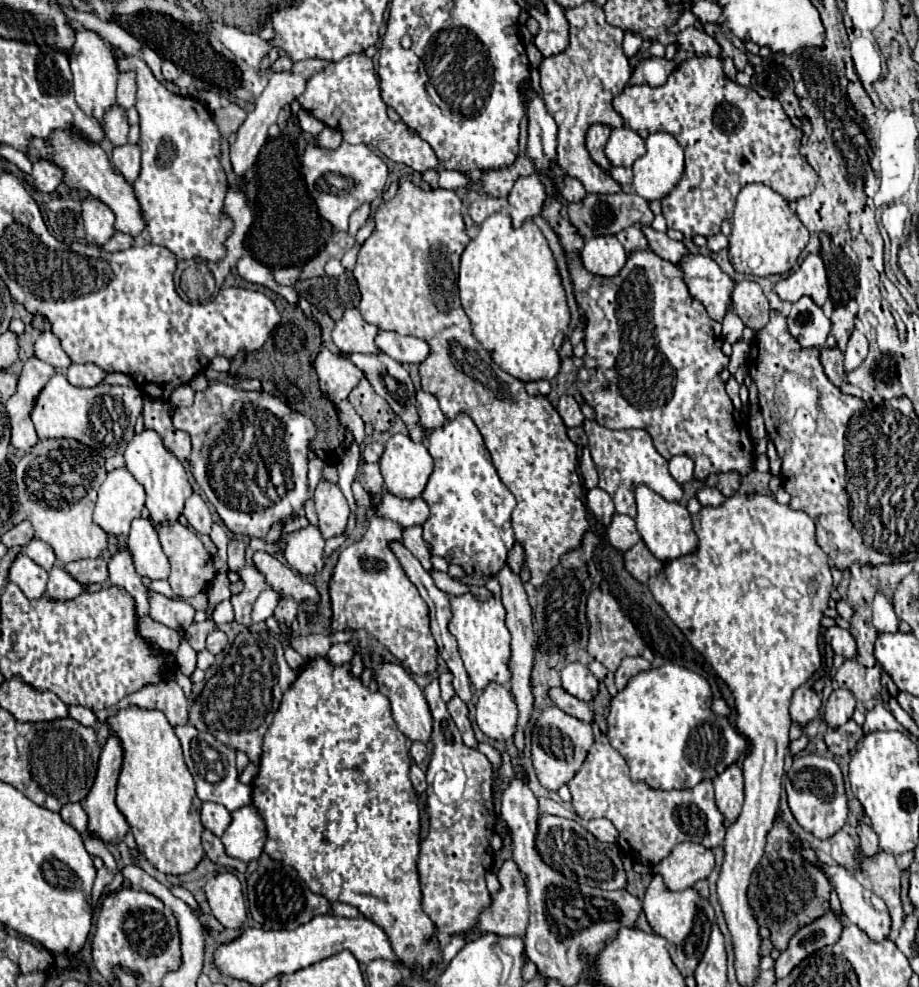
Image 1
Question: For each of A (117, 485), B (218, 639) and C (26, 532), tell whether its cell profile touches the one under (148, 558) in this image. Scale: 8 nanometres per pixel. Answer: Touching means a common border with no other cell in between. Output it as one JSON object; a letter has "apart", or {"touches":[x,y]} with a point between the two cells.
{"A":{"touches":[130,525]},"B":"apart","C":"apart"}

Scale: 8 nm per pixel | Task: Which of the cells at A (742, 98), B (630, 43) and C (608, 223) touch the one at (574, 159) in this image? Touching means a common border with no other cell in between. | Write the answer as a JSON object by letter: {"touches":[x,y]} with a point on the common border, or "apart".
{"A":{"touches":[614,108]},"B":{"touches":[622,46]},"C":{"touches":[605,193]}}

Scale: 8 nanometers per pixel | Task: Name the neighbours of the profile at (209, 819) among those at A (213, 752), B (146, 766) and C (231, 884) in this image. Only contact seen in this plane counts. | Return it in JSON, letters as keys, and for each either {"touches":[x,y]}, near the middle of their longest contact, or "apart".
{"A":{"touches":[218,803]},"B":{"touches":[200,817]},"C":"apart"}

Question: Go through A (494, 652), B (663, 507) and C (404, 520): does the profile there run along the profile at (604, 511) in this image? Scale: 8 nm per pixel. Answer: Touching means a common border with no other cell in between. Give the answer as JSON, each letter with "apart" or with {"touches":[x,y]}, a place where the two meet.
{"A":"apart","B":"apart","C":"apart"}

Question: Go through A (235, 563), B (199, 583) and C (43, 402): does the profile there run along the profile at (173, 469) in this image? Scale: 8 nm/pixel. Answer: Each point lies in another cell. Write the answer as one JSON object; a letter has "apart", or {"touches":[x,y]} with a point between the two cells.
{"A":"apart","B":{"touches":[165,521]},"C":{"touches":[128,442]}}

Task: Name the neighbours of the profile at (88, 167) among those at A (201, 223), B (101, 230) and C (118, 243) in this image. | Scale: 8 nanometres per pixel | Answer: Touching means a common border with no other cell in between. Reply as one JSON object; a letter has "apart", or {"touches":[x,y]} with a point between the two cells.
{"A":{"touches":[141,210]},"B":{"touches":[107,206]},"C":{"touches":[126,234]}}

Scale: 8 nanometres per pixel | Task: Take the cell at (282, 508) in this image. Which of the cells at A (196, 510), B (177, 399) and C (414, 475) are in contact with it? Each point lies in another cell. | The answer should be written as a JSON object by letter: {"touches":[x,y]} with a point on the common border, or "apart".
{"A":{"touches":[205,498]},"B":{"touches":[191,403]},"C":"apart"}

